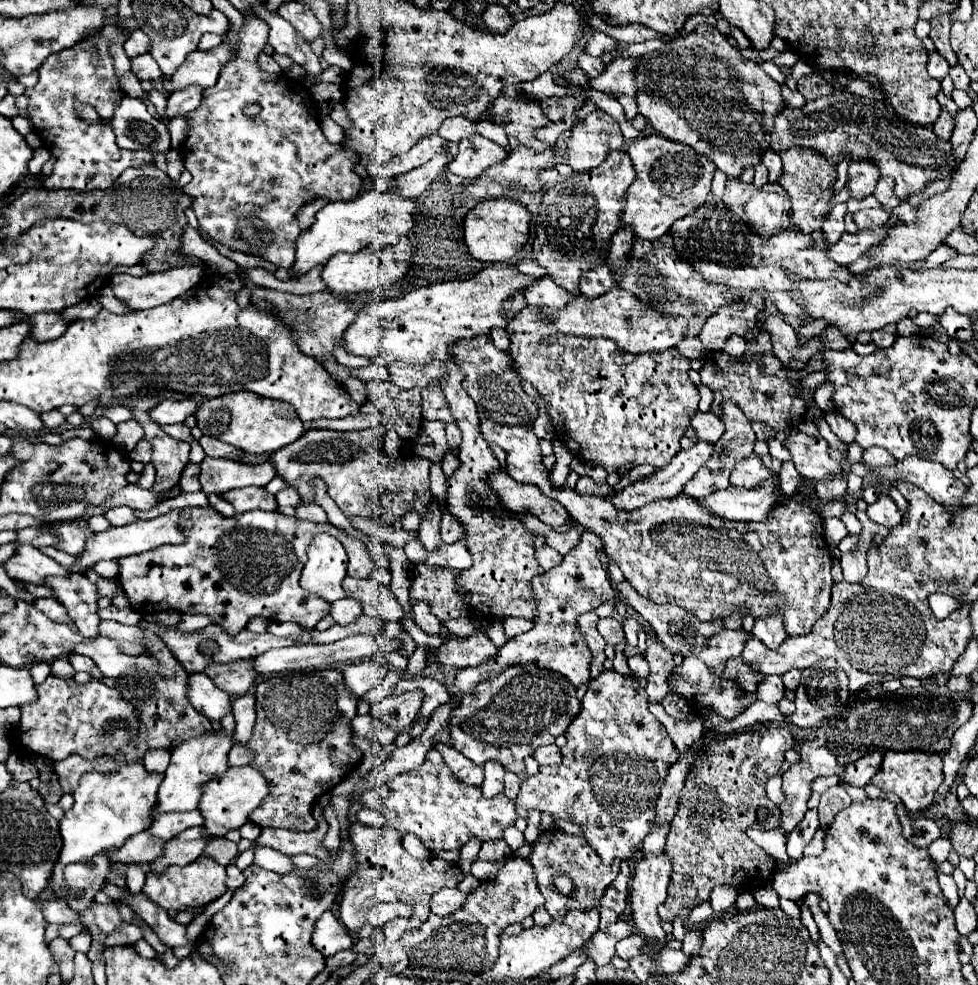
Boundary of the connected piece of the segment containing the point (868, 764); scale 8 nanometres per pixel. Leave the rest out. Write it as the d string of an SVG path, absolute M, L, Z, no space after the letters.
M867 753L867 757L861 757L859 761L851 763L851 769L845 769L845 779L853 787L863 787L871 781L871 777L879 771L883 761L883 753Z

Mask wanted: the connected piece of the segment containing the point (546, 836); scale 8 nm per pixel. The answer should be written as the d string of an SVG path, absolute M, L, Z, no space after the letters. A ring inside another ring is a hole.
M545 831L533 845L533 855L529 861L535 869L537 885L545 897L545 909L551 913L553 921L561 921L571 909L587 911L591 907L599 907L601 895L619 873L619 861L613 865L603 865L599 855L583 837L567 835L563 831Z

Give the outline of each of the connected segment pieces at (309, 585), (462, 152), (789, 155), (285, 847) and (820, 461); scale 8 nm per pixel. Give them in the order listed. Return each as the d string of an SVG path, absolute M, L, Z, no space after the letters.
M321 533L321 535L315 535L311 545L307 547L307 557L309 557L309 561L307 561L305 569L303 569L301 587L307 589L313 595L323 597L329 603L333 603L337 599L343 599L345 593L343 593L341 581L347 575L347 553L345 553L343 545L335 537Z
M473 135L459 141L459 153L447 167L463 179L475 179L483 169L503 161L503 157L507 157L507 151L501 145L481 135Z
M791 147L781 151L779 155L783 159L783 173L777 179L777 183L791 197L791 219L801 233L813 233L821 227L821 219L829 211L827 205L835 195L833 185L837 181L837 167L831 165L827 157L821 157L821 153L815 153L813 149Z
M321 807L313 809L313 817L317 819L319 827L311 833L299 833L299 831L287 831L287 829L261 829L261 835L255 843L267 845L285 855L307 853L307 855L315 855L317 859L327 859L329 851L321 847L321 841L327 833L327 821L323 819Z
M795 427L787 431L783 441L785 449L791 453L791 461L805 479L825 479L833 473L843 473L841 465L827 455L827 441L819 435L805 435Z

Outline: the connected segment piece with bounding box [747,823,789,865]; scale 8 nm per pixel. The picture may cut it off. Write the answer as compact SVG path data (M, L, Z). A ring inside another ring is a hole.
M755 823L747 829L747 837L751 837L751 841L755 841L755 845L759 845L773 859L779 859L785 865L789 865L789 861L787 861L789 857L785 851L787 837L779 829L763 829L759 823Z

